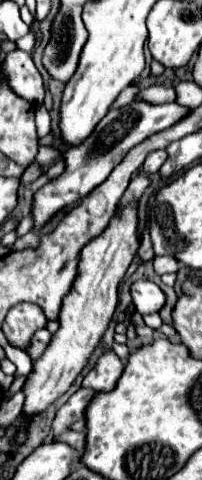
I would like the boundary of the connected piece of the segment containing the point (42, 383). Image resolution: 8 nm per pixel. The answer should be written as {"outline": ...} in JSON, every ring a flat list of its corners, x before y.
{"outline":[[136,203,128,205,118,217,114,217,102,237,92,239,82,249,80,259,80,273,78,279,64,297,64,305,60,311,60,329,54,333,50,345,34,361,32,373,26,377,22,393,24,393,24,407,22,413,26,417,36,417,46,411,60,395,68,391,68,387,76,381,80,371,86,367,92,351,100,343,104,331,108,329,116,305,118,305,118,285,126,275,128,265,132,263,138,249,138,221,136,221]]}

